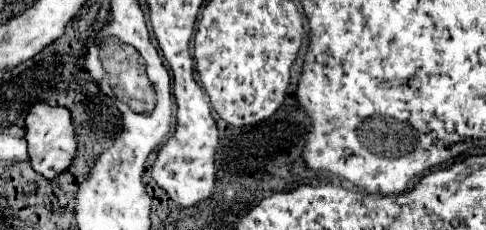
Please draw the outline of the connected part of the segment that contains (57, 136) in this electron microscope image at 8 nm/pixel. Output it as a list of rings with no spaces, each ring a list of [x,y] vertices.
[[[36,102],[28,112],[24,128],[26,128],[26,142],[28,142],[28,162],[38,174],[50,180],[72,164],[72,158],[76,152],[76,138],[74,138],[74,126],[66,108],[50,106],[46,102]]]

